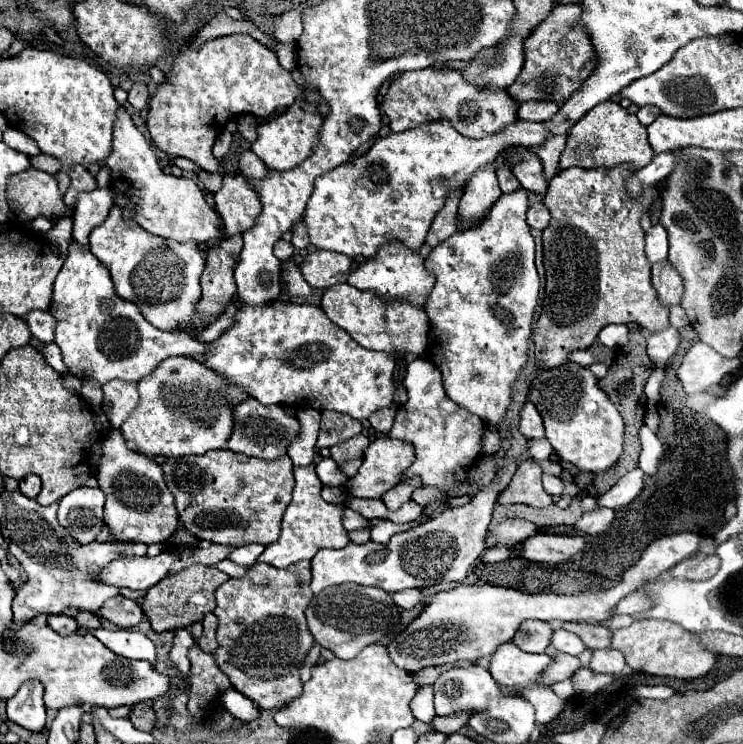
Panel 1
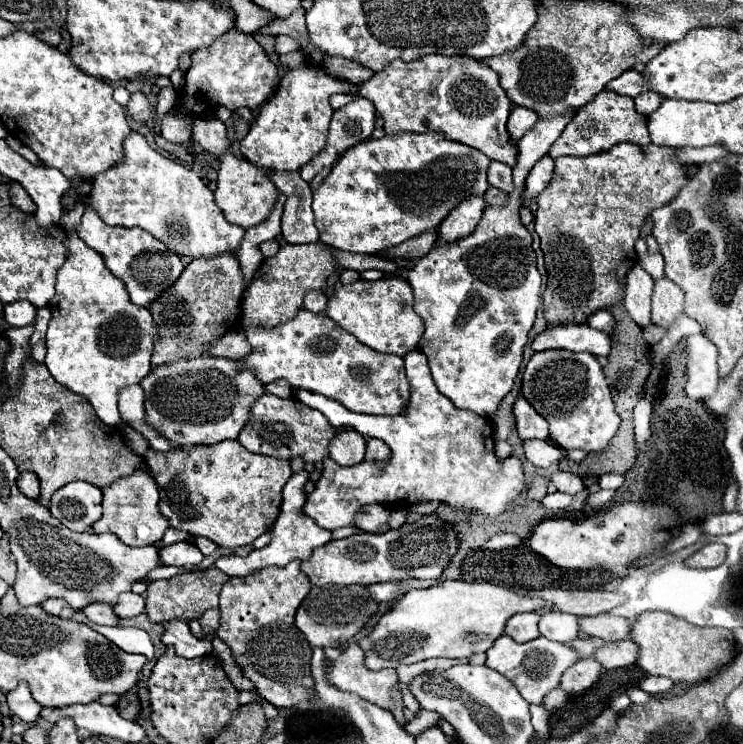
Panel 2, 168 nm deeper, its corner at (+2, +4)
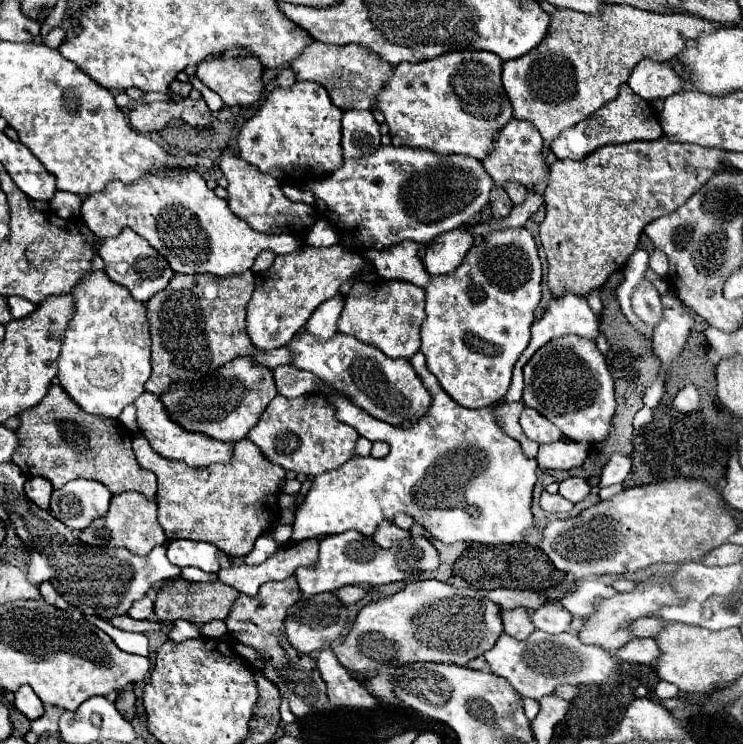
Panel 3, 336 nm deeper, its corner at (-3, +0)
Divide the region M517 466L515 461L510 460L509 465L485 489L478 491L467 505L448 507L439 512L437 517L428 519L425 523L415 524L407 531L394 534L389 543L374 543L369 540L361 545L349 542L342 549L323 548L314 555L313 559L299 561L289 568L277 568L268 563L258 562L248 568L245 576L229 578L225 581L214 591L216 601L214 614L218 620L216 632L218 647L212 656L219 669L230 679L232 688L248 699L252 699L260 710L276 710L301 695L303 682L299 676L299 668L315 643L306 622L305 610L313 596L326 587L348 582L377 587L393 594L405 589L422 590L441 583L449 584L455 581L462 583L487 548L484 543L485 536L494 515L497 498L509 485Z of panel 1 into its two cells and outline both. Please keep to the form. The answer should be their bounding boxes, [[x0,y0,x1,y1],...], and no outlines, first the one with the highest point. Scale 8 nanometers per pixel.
[[310,460,517,596],[212,560,315,710]]

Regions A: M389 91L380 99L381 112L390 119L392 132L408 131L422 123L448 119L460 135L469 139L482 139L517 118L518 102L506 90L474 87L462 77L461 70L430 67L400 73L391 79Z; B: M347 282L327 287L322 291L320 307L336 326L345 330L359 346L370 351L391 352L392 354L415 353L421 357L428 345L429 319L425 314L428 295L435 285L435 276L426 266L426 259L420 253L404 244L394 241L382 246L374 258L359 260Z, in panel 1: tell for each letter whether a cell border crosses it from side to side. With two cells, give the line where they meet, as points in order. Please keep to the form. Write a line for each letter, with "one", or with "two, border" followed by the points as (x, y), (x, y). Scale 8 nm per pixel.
A: one
B: two, border (346, 282), (360, 290), (373, 291), (385, 302), (394, 299), (409, 301), (424, 309)

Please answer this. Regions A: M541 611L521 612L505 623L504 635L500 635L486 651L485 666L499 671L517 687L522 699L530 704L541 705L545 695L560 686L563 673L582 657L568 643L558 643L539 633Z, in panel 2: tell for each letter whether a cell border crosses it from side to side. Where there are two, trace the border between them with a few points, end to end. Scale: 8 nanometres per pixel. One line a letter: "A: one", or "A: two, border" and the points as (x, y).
A: two, border (504, 634), (508, 634), (518, 642), (524, 642), (540, 636)

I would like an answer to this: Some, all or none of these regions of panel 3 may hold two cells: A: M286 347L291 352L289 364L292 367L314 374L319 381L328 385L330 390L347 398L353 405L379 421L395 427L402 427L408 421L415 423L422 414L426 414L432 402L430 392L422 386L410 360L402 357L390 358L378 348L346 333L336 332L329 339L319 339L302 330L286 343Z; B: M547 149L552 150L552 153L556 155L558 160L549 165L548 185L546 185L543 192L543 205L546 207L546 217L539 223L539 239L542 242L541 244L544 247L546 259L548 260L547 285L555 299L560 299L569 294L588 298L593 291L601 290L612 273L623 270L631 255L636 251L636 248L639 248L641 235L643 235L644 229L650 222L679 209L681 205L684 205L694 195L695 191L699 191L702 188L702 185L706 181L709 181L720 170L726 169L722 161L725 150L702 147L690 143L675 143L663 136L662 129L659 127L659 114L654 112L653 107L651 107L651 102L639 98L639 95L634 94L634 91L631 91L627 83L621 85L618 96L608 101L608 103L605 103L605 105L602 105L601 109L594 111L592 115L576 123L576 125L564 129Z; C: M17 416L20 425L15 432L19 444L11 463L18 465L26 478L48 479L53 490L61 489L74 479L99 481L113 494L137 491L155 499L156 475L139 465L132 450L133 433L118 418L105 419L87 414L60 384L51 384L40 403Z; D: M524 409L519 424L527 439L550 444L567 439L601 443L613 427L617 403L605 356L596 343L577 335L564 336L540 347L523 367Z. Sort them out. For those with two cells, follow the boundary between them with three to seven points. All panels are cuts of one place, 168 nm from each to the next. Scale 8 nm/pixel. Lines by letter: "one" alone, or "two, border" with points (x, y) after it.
A: one
B: two, border (663, 136), (654, 140), (634, 140), (627, 143), (606, 144), (583, 158), (558, 160)
C: one
D: two, border (524, 406), (529, 406), (543, 414), (562, 433), (564, 438)

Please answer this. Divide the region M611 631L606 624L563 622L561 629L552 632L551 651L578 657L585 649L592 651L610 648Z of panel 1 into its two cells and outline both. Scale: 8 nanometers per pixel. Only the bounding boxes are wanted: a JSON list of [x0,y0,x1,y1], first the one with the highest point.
[[561,622,611,651],[550,628,588,657]]

